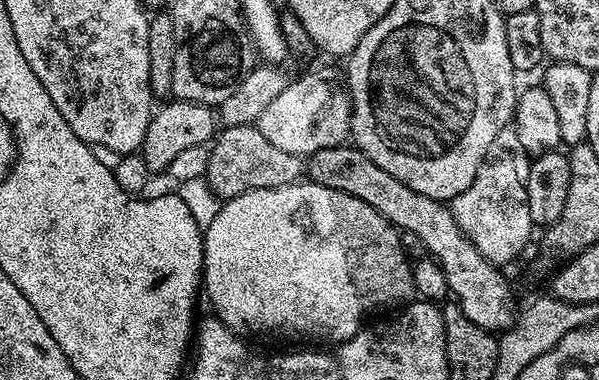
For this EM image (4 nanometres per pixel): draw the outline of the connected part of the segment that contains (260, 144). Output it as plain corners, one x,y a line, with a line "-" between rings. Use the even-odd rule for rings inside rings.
257,124
227,125
213,138
205,181
219,199
241,197
248,191
285,189
304,177
303,158
280,151
264,135
-
222,133
222,134
221,134

